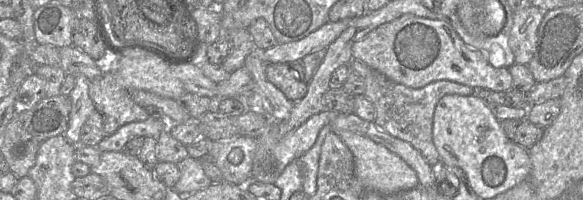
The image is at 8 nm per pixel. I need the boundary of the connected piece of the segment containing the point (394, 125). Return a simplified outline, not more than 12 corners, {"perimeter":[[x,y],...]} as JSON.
{"perimeter":[[364,62],[363,79],[376,126],[411,144],[432,167],[434,110],[445,95],[475,90],[439,80],[413,89]]}

